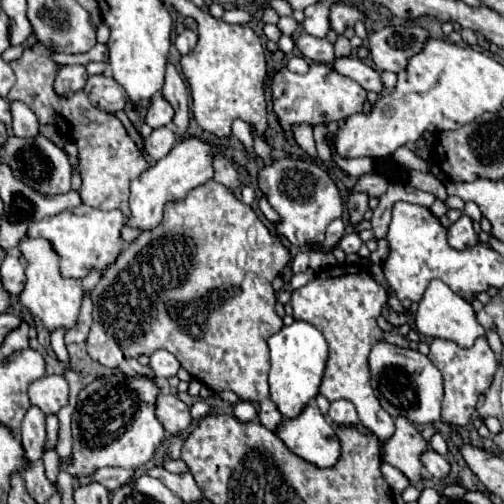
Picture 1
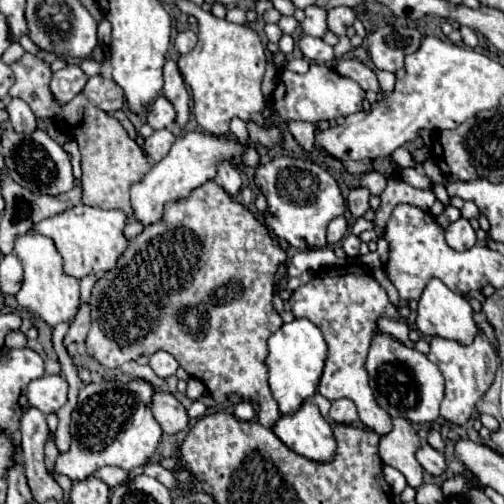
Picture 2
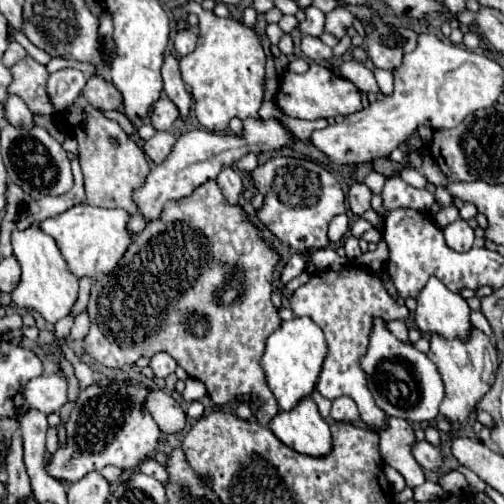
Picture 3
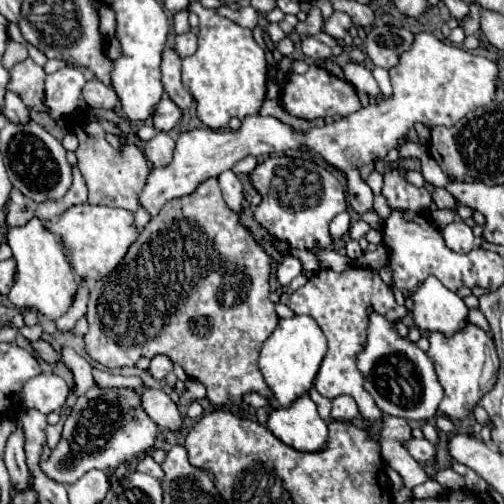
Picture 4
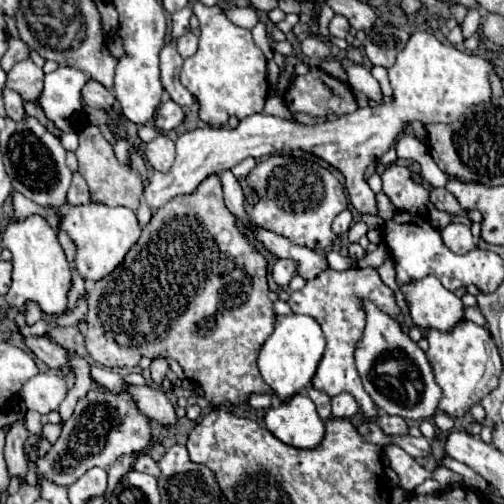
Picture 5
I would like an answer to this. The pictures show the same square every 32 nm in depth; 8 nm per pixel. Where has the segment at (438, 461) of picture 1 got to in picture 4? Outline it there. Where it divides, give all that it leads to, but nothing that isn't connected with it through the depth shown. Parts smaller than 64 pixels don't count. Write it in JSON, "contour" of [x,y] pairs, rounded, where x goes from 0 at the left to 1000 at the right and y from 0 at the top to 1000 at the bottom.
{"contour":[[[817,869],[817,873],[806,881],[806,889],[810,889],[810,897],[813,897],[833,921],[841,921],[841,925],[853,925],[853,921],[861,917],[861,909],[865,909],[865,889],[861,889],[861,881],[853,881],[845,869],[837,869],[837,873]]]}

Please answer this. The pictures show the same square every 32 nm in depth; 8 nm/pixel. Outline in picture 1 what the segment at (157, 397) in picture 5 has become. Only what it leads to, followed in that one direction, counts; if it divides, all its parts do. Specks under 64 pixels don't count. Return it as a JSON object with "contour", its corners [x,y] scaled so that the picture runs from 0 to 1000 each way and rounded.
{"contour":[[[317,782],[310,802],[310,825],[325,841],[329,857],[353,861],[365,857],[381,841],[377,806],[369,806],[357,790],[341,782]]]}

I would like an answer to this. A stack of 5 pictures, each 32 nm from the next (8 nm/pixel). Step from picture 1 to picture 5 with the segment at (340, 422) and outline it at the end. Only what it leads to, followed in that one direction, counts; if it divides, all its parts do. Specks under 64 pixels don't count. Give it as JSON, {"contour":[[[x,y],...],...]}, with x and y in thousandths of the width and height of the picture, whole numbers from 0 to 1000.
{"contour":[[[675,782],[659,790],[659,829],[698,829],[710,821],[710,802],[698,782]]]}

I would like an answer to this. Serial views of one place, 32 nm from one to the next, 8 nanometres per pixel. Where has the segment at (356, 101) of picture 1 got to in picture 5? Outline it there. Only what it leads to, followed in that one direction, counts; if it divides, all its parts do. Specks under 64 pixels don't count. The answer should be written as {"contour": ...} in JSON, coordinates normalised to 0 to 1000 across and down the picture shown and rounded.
{"contour":[[[623,131],[611,139],[611,147],[583,151],[579,167],[571,171],[571,179],[563,187],[563,202],[579,226],[599,222],[599,226],[611,226],[619,234],[639,234],[639,230],[659,230],[659,226],[683,230],[683,226],[710,218],[698,175],[690,167],[667,159],[663,151],[647,147],[639,135],[623,135]]]}

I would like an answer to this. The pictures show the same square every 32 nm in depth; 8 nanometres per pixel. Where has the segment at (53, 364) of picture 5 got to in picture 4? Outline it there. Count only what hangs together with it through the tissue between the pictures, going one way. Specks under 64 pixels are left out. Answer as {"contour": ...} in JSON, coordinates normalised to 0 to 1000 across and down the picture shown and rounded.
{"contour":[[[71,675],[71,679],[63,679],[63,687],[67,687],[67,694],[79,702],[83,714],[103,718],[103,722],[123,718],[123,702],[119,702],[119,694],[103,690],[95,679],[87,679],[87,675]]]}

